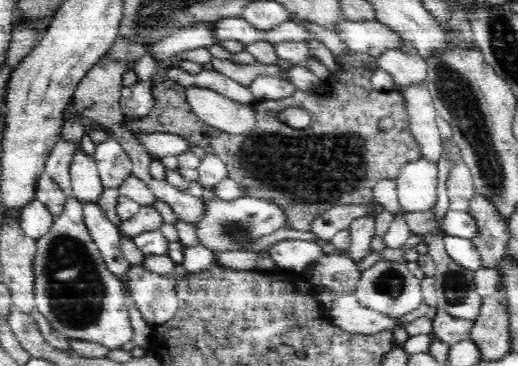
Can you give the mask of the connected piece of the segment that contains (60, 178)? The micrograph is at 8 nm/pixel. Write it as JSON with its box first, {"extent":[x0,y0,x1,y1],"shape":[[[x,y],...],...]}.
{"extent":[45,140,76,198],"shape":[[[64,140],[58,141],[48,159],[46,159],[45,174],[51,177],[53,181],[61,188],[61,192],[64,193],[67,198],[74,195],[74,191],[71,187],[70,178],[70,161],[76,153],[76,146],[72,142],[66,142]]]}

